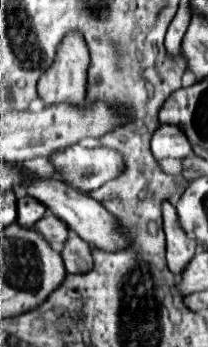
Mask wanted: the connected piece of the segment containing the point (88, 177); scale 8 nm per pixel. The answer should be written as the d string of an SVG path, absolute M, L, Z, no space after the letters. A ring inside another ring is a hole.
M66 148L50 156L54 170L66 184L82 194L100 188L104 182L116 178L122 170L122 158L110 148Z

